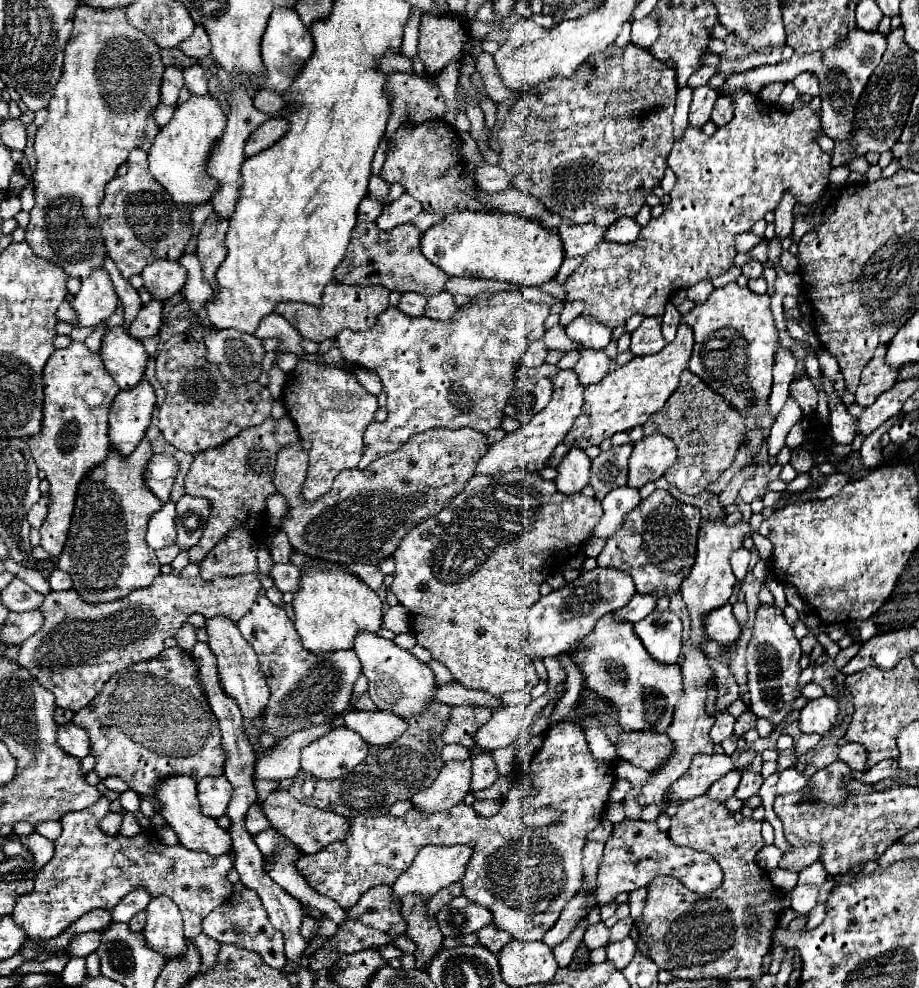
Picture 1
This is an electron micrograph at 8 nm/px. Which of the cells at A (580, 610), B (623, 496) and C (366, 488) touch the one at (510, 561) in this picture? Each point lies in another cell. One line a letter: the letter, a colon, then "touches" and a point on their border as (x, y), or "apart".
A: touches (527, 630)
B: touches (599, 517)
C: touches (433, 515)

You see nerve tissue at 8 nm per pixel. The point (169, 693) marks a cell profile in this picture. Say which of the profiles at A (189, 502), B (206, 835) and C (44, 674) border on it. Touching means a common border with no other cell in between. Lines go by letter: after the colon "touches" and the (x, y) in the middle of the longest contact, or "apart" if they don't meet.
A: apart
B: touches (174, 776)
C: touches (114, 674)

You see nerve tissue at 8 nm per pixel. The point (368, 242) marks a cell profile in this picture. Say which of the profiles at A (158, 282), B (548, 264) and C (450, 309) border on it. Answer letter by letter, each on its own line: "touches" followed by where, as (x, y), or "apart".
A: apart
B: touches (428, 259)
C: touches (436, 294)

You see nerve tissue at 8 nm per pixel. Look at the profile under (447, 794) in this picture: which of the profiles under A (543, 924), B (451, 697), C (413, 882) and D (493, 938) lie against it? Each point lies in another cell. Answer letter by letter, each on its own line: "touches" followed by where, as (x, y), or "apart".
A: touches (436, 812)
B: apart
C: apart
D: apart

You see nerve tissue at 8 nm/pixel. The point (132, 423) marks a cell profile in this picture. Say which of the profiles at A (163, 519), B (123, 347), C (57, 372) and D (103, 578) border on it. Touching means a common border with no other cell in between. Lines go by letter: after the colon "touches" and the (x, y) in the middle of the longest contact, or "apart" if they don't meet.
A: apart
B: touches (132, 387)
C: touches (107, 419)
D: touches (132, 450)

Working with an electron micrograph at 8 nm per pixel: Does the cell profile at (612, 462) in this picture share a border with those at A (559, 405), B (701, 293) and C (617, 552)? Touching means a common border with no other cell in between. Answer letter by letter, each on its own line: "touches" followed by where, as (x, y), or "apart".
A: apart
B: apart
C: apart

